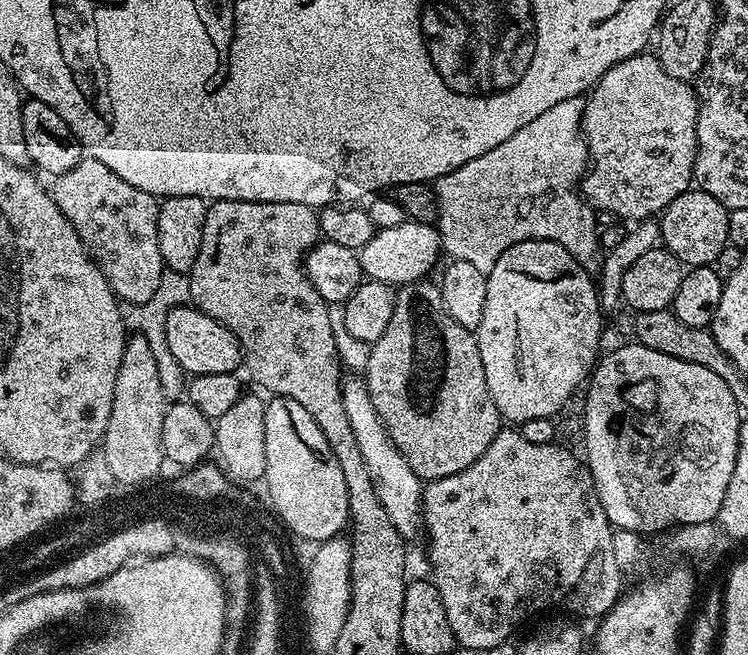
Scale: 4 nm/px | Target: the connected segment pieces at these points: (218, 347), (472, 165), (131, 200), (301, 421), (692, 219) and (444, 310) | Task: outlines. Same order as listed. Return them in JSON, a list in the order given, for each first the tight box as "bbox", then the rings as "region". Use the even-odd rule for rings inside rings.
[{"bbox":[164,306,242,377],"region":[[[181,306],[170,310],[164,320],[164,333],[166,334],[166,346],[170,346],[170,354],[183,368],[189,377],[202,374],[226,374],[236,372],[242,364],[240,343],[236,335],[222,322],[210,318],[202,310],[195,306]]]},{"bbox":[434,96,602,274],"region":[[[575,96],[574,98],[566,98],[566,102],[558,102],[558,106],[550,106],[550,110],[546,110],[546,114],[541,114],[540,117],[534,118],[534,122],[528,123],[527,126],[522,126],[522,130],[510,134],[510,138],[506,138],[506,142],[502,142],[502,146],[494,146],[494,150],[486,150],[482,154],[482,158],[474,158],[470,162],[466,162],[466,166],[458,166],[458,170],[454,170],[445,176],[439,176],[434,181],[436,201],[438,202],[438,231],[443,251],[447,255],[449,252],[454,259],[461,260],[464,264],[469,264],[474,271],[480,272],[480,274],[487,274],[490,270],[494,270],[494,262],[498,262],[498,258],[502,258],[502,254],[506,254],[506,250],[510,250],[510,246],[514,246],[518,242],[526,242],[527,240],[549,240],[550,242],[561,244],[580,264],[592,266],[595,260],[597,263],[598,257],[602,252],[600,236],[596,233],[596,216],[598,217],[598,212],[578,191],[578,185],[583,181],[590,167],[588,143],[585,140],[582,127],[585,105],[586,100],[584,96]]]},{"bbox":[51,158,166,306],"region":[[[91,158],[80,160],[74,170],[66,170],[66,174],[55,177],[51,183],[52,201],[74,226],[117,298],[128,306],[145,304],[154,298],[154,290],[158,290],[166,270],[162,250],[158,250],[157,197],[138,190],[138,186],[130,186],[110,166],[102,166],[102,162]]]},{"bbox":[264,396,349,542],"region":[[[272,396],[264,405],[266,410],[266,470],[264,478],[271,481],[272,496],[276,508],[283,513],[289,533],[293,537],[301,536],[304,540],[321,542],[339,537],[349,527],[348,495],[346,481],[342,479],[342,470],[330,450],[330,442],[318,430],[318,422],[310,418],[304,407],[298,406],[294,398]]]},{"bbox":[659,190,729,266],"region":[[[689,190],[674,198],[659,217],[660,239],[663,247],[667,248],[680,260],[684,266],[712,266],[717,262],[716,259],[724,252],[724,247],[728,244],[728,216],[729,209],[714,199],[710,194],[699,190]]]},{"bbox":[362,279,502,482],"region":[[[427,279],[417,280],[415,284],[403,285],[396,292],[394,318],[390,318],[390,326],[386,326],[386,334],[378,338],[368,350],[368,364],[362,369],[363,379],[366,381],[374,409],[380,415],[394,446],[402,453],[410,468],[424,482],[446,478],[450,474],[458,474],[458,470],[466,470],[478,458],[482,458],[484,451],[494,442],[494,438],[502,431],[502,417],[498,406],[494,406],[494,398],[490,398],[490,390],[486,386],[486,370],[482,370],[482,354],[478,354],[478,342],[473,329],[464,328],[448,312],[448,305],[444,303],[444,294],[439,287],[428,284]]]}]

